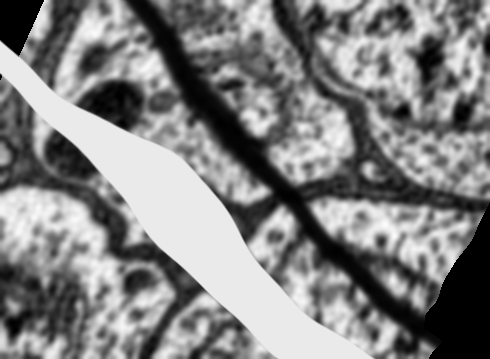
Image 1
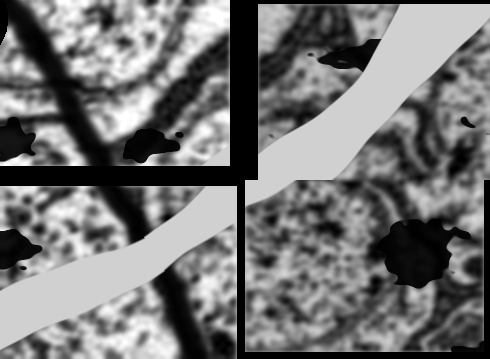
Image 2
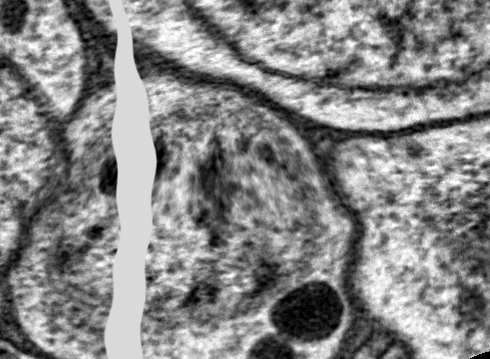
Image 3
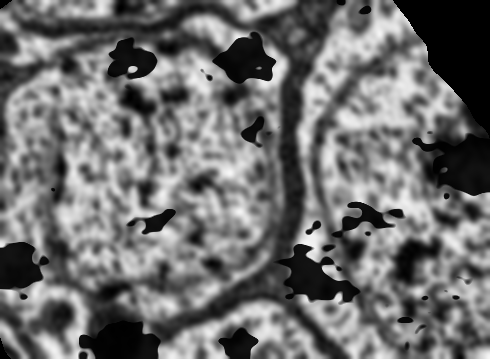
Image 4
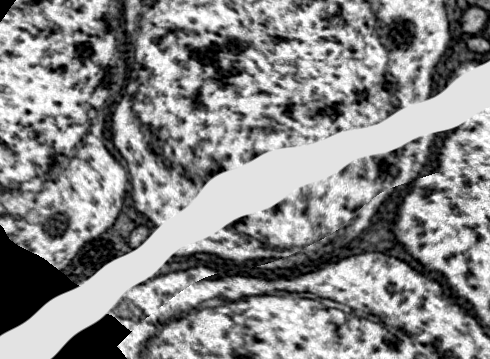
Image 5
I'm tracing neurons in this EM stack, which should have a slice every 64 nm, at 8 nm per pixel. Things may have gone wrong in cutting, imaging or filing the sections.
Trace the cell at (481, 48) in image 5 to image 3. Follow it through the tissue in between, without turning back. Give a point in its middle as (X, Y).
(380, 343)

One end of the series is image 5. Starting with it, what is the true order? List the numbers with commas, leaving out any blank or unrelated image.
5, 4, 2, 3, 1

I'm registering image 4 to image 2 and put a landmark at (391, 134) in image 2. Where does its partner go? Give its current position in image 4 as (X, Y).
(202, 46)

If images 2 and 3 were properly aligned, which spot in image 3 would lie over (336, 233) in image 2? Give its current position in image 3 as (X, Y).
(100, 230)

